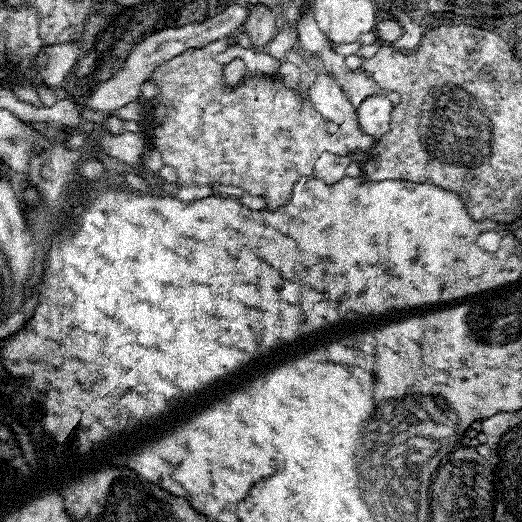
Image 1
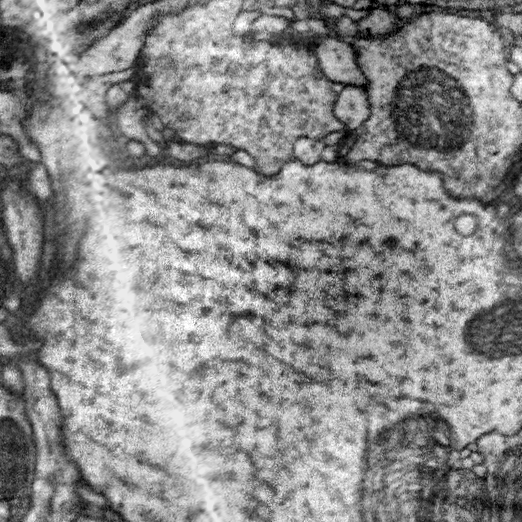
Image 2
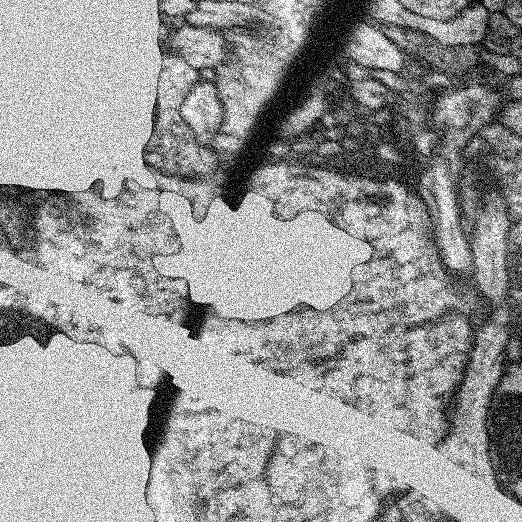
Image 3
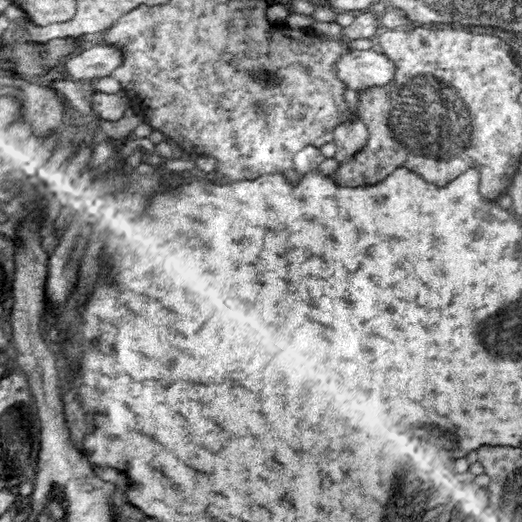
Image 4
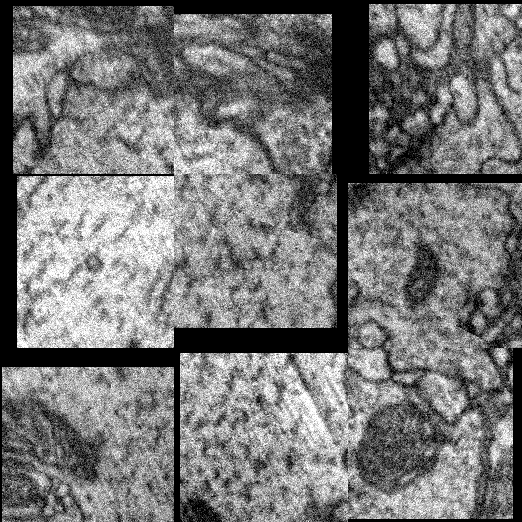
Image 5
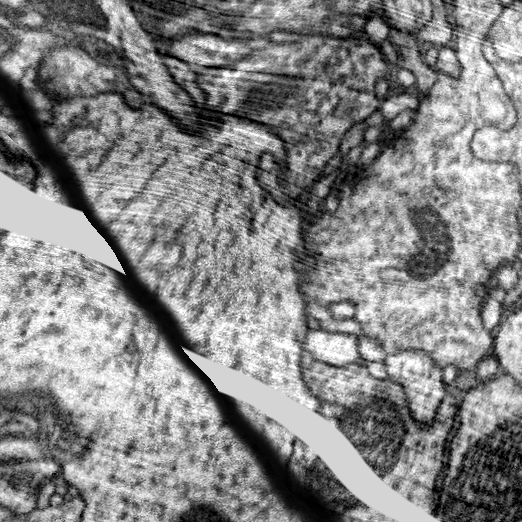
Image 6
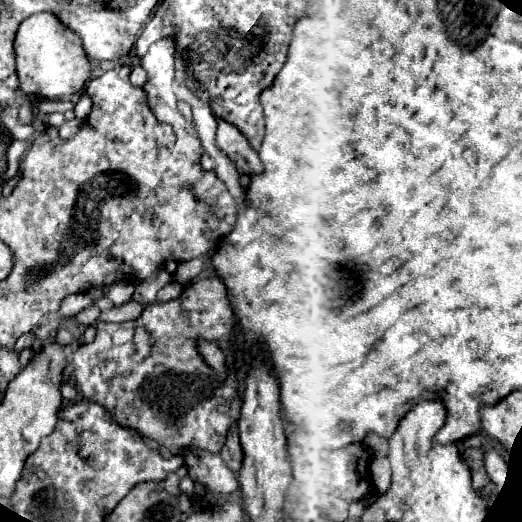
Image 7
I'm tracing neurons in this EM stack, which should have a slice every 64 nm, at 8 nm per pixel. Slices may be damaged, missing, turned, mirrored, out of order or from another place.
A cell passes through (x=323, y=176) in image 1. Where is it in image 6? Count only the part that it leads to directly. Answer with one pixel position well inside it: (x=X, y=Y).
(x=345, y=310)

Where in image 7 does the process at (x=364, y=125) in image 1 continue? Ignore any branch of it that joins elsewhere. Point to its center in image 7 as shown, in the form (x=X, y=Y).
(x=233, y=143)

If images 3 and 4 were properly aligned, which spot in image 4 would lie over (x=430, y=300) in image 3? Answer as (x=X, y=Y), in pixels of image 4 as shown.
(x=90, y=316)

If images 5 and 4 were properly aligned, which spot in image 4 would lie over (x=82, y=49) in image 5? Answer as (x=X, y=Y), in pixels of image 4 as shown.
(x=64, y=449)

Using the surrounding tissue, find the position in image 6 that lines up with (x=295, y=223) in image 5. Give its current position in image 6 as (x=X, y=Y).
(x=305, y=240)

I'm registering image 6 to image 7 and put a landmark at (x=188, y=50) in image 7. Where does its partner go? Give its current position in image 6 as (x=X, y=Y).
(x=393, y=443)

